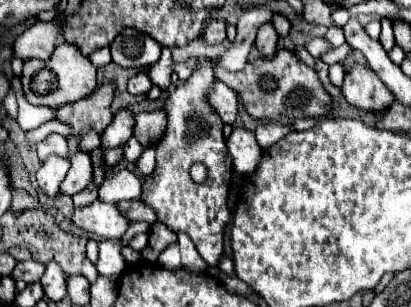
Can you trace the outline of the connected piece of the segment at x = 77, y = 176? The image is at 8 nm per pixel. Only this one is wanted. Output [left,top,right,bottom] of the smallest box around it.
[59,151,93,195]

